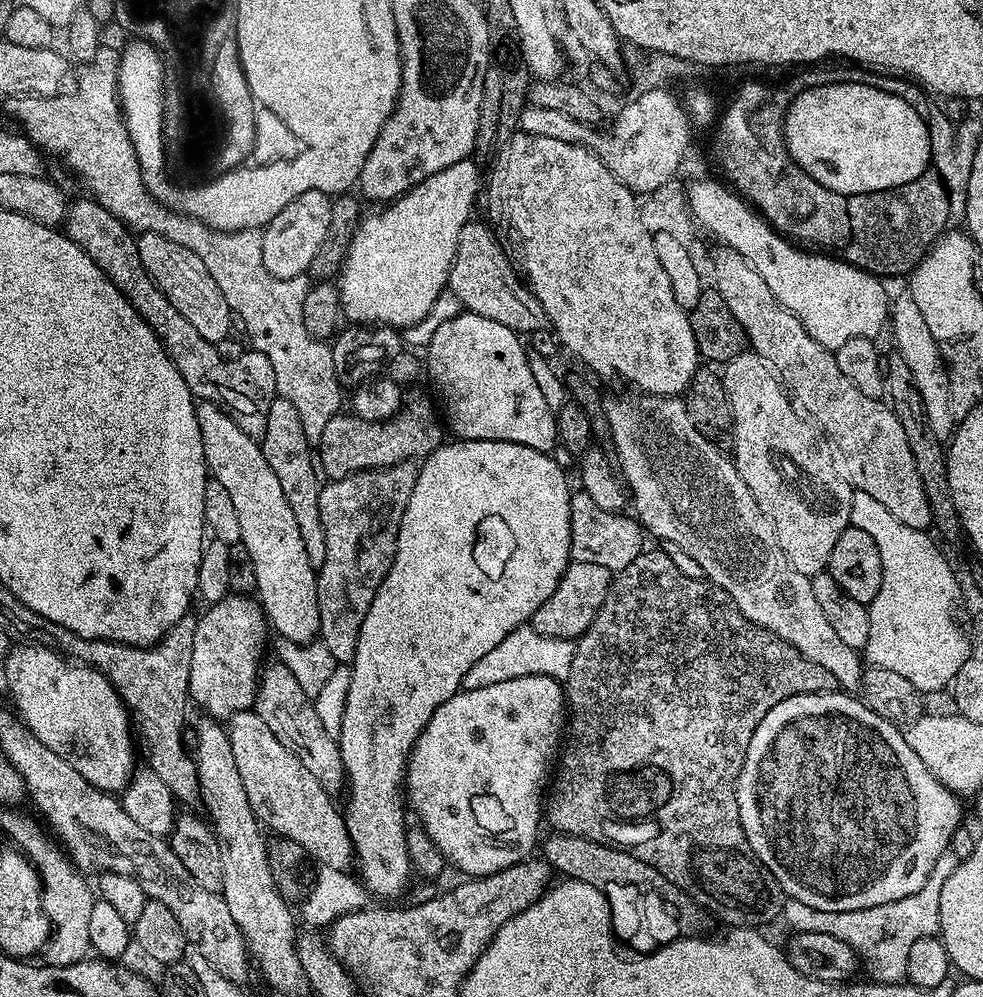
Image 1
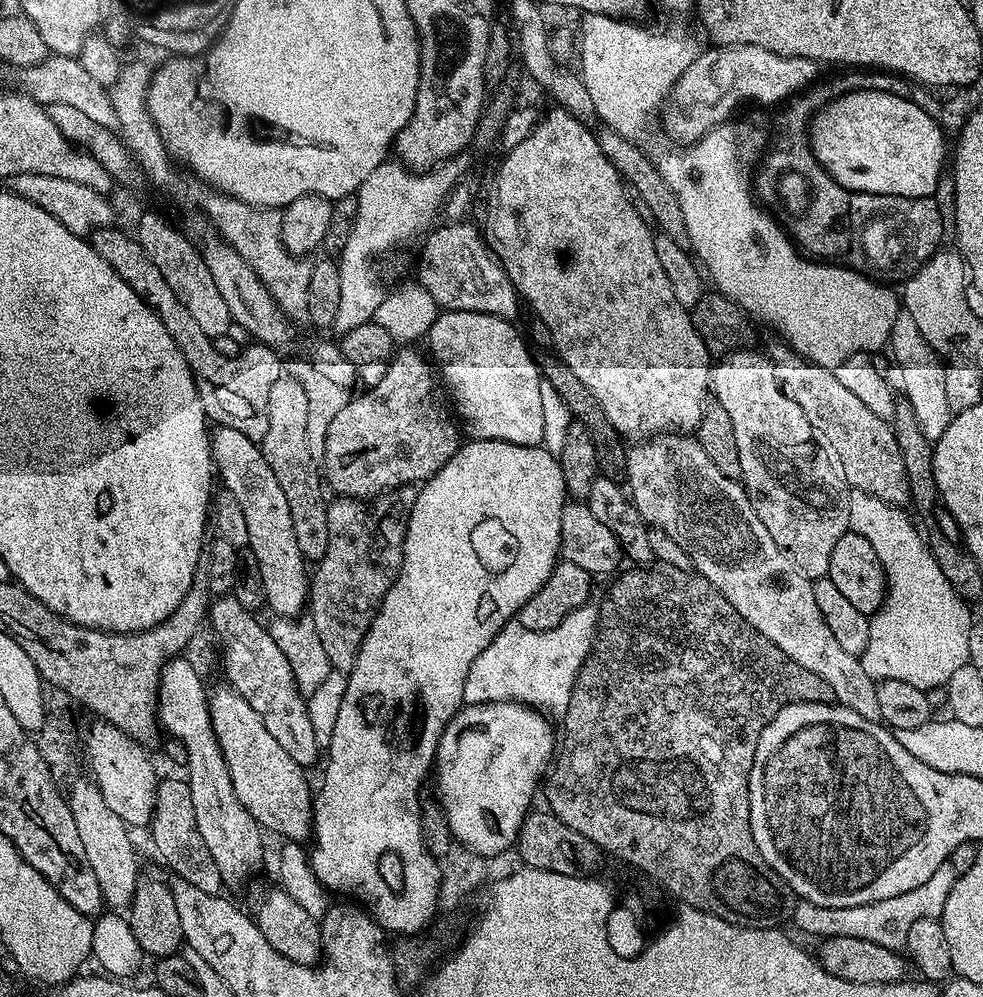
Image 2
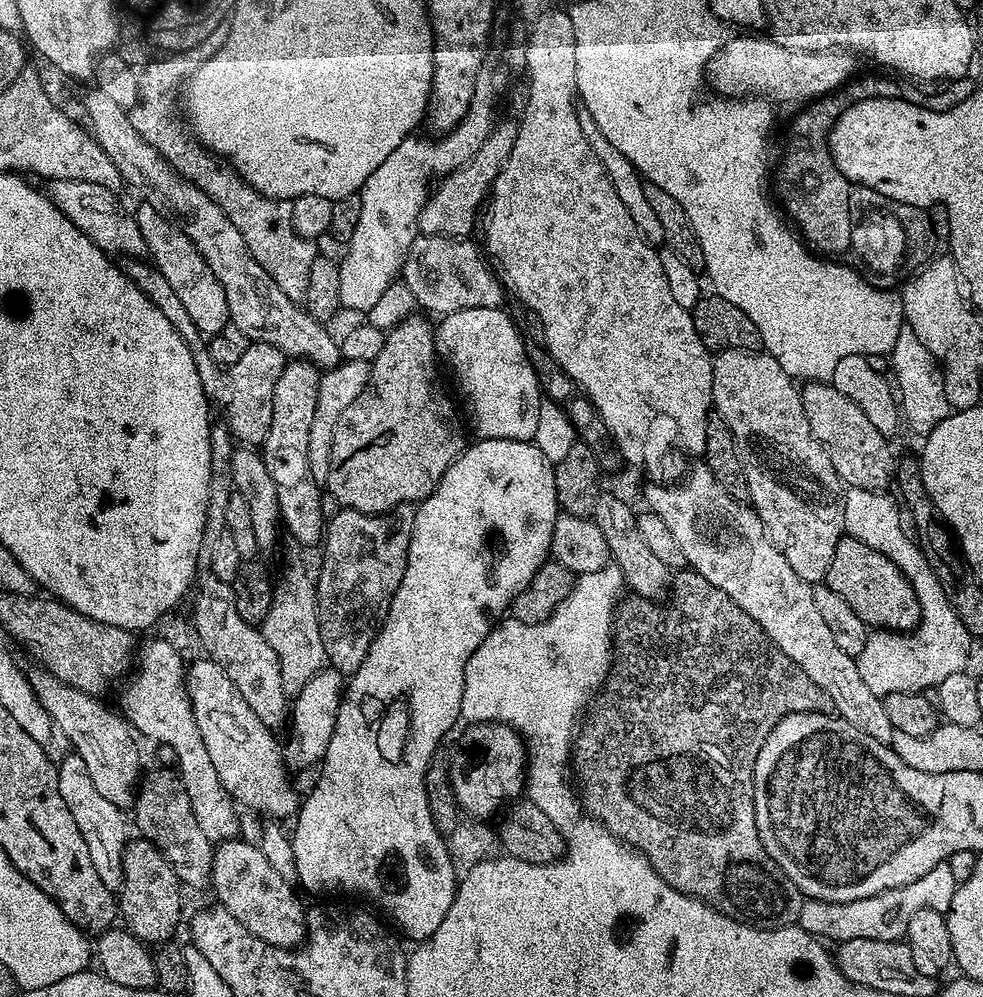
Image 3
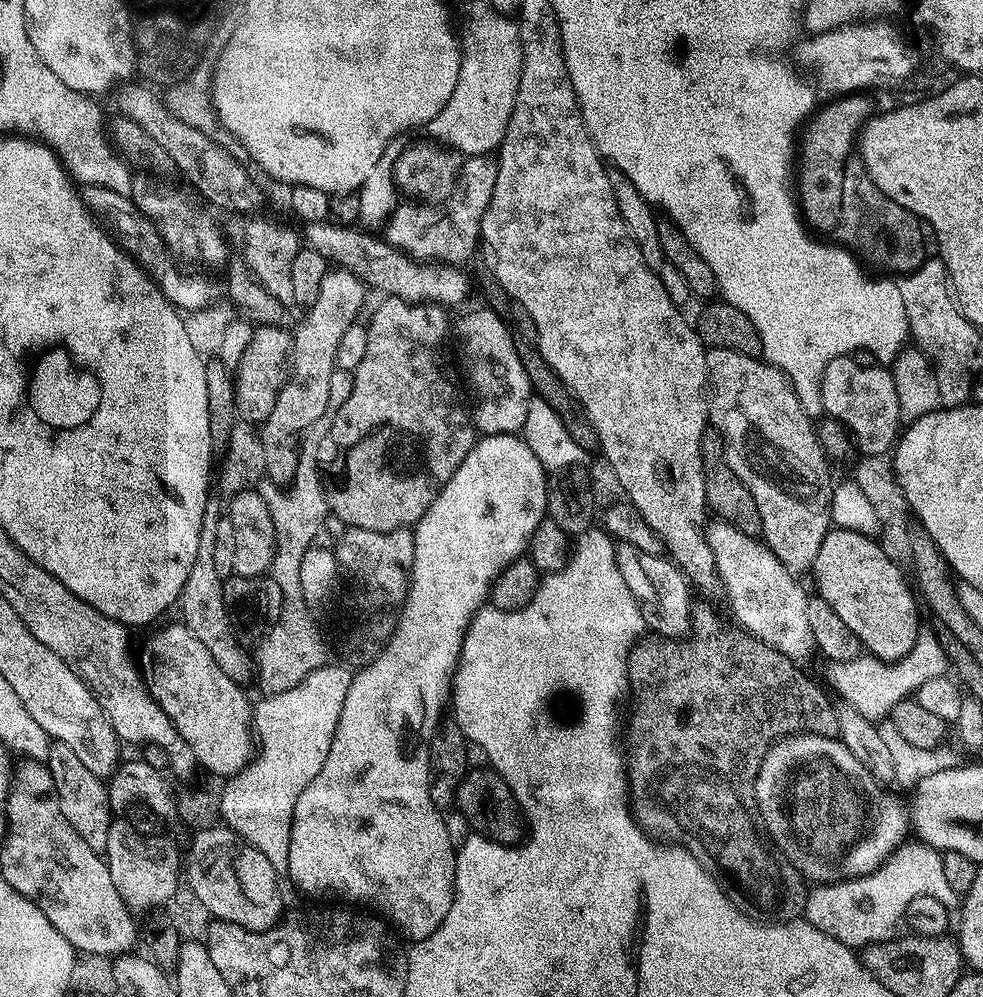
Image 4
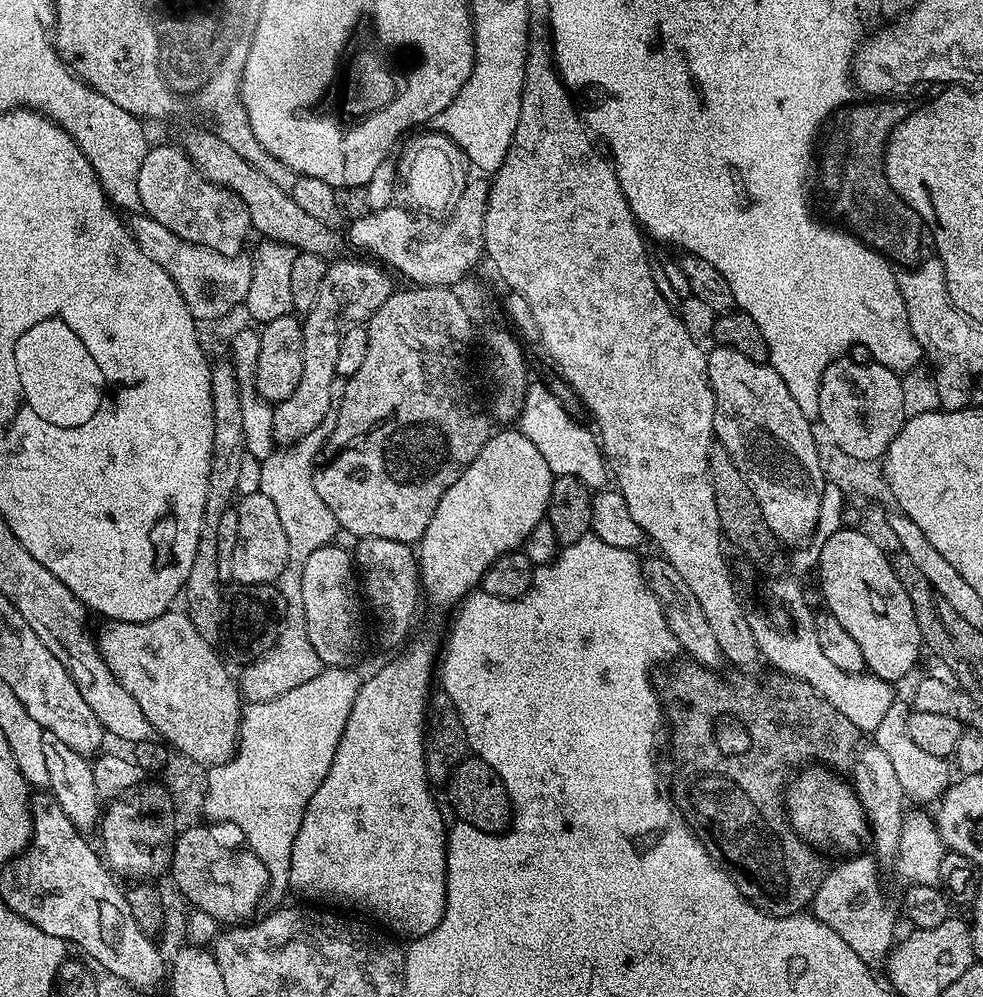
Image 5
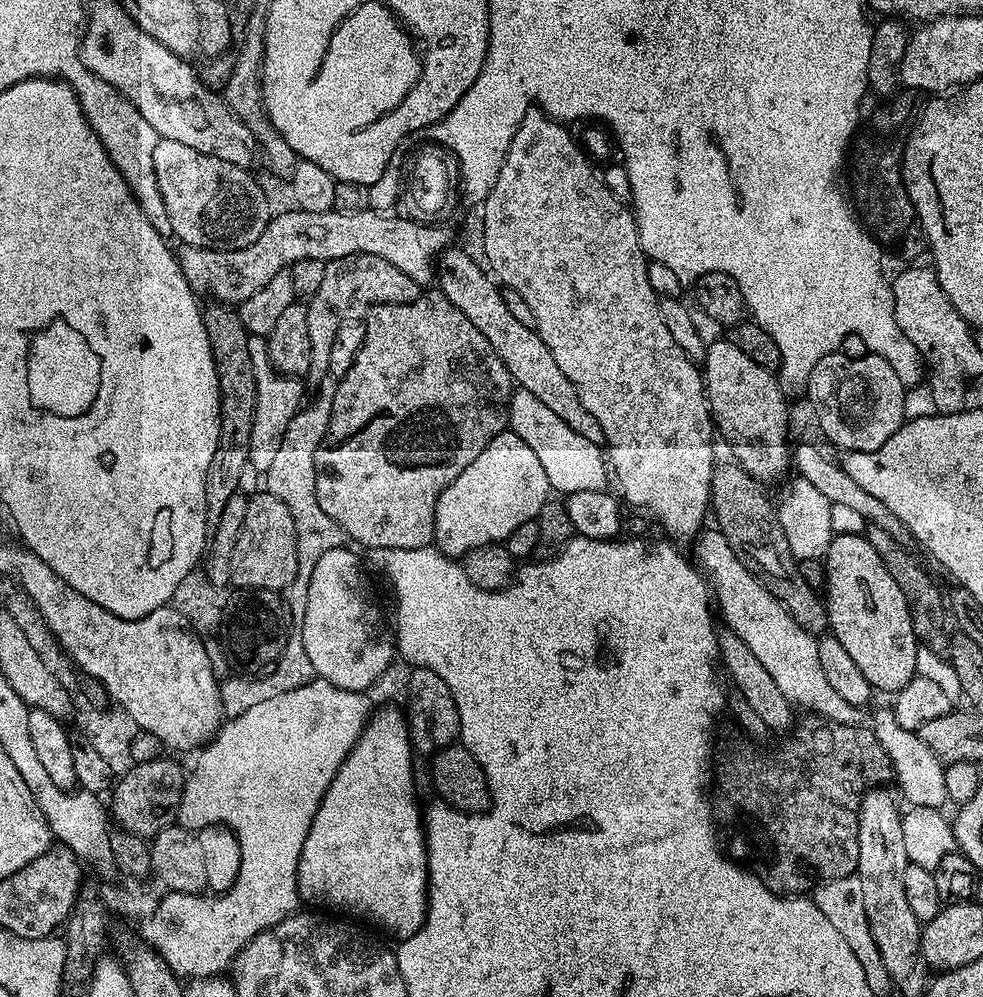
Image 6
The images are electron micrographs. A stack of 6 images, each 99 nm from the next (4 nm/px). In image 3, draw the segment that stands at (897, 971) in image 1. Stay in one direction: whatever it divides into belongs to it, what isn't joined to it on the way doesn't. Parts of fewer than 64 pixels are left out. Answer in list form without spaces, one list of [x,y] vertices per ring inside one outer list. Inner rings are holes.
[[[945,862],[934,866],[930,874],[922,874],[918,882],[910,882],[906,886],[898,886],[870,898],[858,898],[854,902],[805,899],[798,926],[824,942],[839,942],[850,938],[903,941],[906,937],[906,926],[910,926],[910,917],[917,910],[933,908],[947,913],[956,893],[956,885],[954,874],[950,874],[950,866]]]

